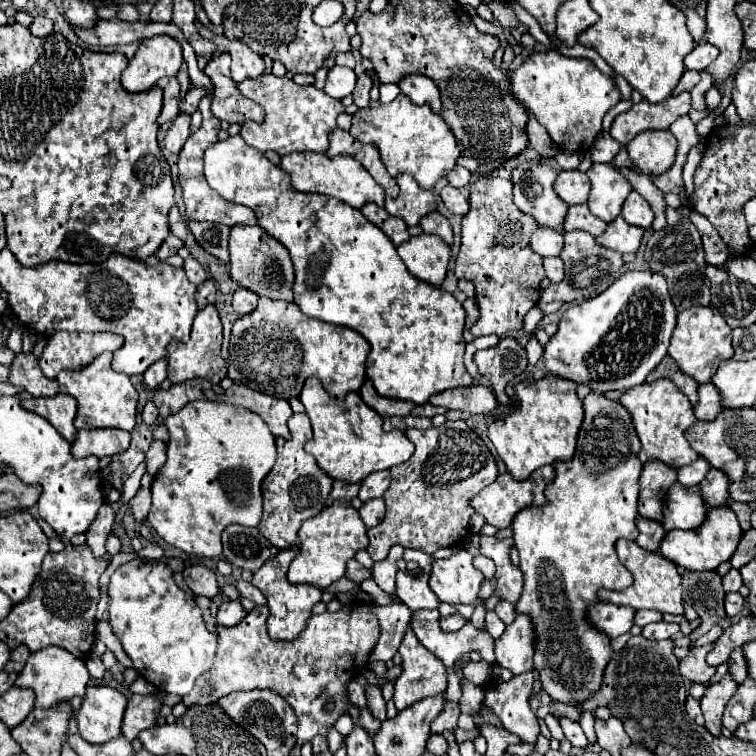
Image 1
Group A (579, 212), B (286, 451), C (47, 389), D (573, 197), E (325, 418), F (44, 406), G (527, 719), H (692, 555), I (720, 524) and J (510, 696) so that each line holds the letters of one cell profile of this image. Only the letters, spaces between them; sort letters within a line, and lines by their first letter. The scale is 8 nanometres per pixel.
A
B
C
D
E
F
G J
H I

